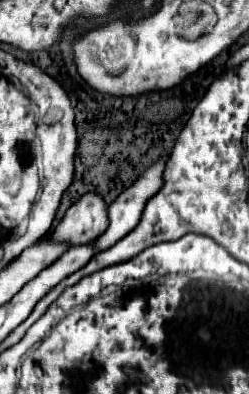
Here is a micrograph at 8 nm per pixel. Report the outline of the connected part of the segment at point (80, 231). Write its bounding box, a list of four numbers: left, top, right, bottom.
[49,193,107,247]

